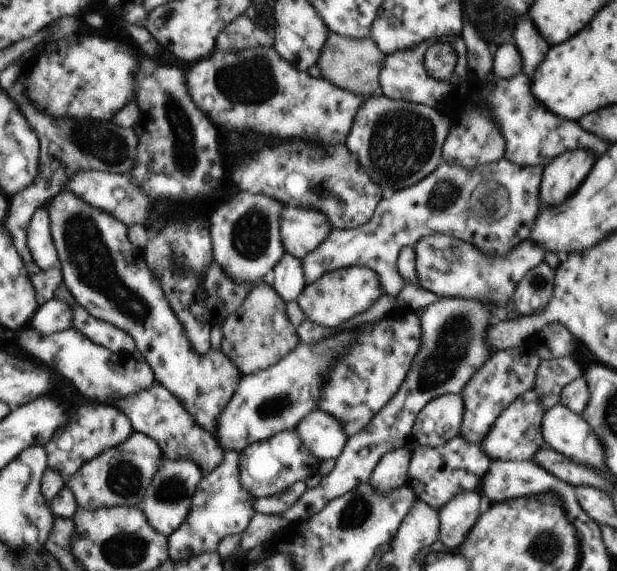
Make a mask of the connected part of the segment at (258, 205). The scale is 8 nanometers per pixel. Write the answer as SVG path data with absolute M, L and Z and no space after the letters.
M239 191L233 193L229 199L222 199L221 205L215 203L215 207L207 207L209 210L208 220L210 236L212 239L212 252L214 260L220 263L224 272L235 283L249 283L252 285L259 283L261 279L270 276L272 269L279 263L279 260L286 254L280 234L280 222L282 221L282 211L284 205L280 201L275 201L263 193L249 193L249 191Z

